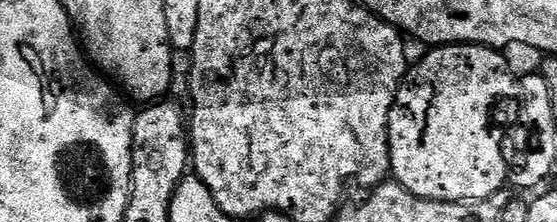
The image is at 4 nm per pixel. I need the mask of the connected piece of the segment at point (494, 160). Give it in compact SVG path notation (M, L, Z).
M464 43L462 45L439 45L431 51L419 64L412 66L407 74L403 76L403 82L399 84L399 92L395 98L395 104L389 117L387 126L387 140L391 146L391 175L394 182L399 183L409 193L413 193L422 199L429 201L473 201L484 199L493 193L504 190L507 179L507 159L503 156L503 143L499 135L491 131L491 110L495 103L502 99L514 100L517 95L517 79L511 76L507 63L502 59L500 52L493 47L483 47L479 43Z

